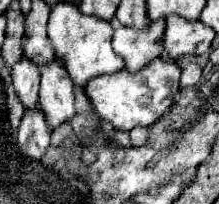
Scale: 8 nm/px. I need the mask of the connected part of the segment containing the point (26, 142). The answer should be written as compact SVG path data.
M39 104L35 106L35 110L25 110L25 116L17 130L17 144L21 152L33 160L39 160L47 150L49 140L51 132L47 120L43 118L43 110L39 110Z

